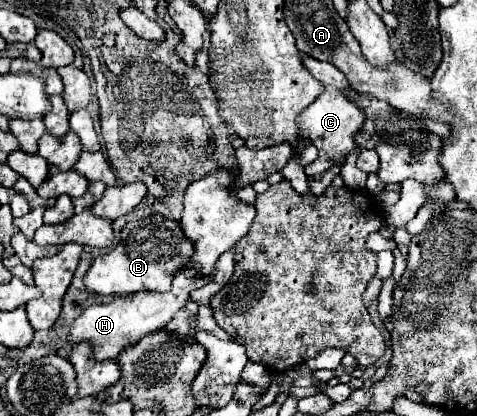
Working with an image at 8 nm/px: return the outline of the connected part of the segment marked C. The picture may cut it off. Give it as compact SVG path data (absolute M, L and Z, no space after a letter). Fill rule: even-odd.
M302 56L302 64L306 66L306 70L322 82L324 92L322 96L318 96L308 108L302 110L302 114L296 118L298 124L298 132L300 136L306 136L316 148L318 148L318 158L306 166L306 176L314 176L318 178L320 174L324 174L324 170L328 170L334 162L342 160L348 152L352 152L356 148L354 136L360 130L360 126L364 124L364 112L360 108L356 108L354 102L350 102L342 90L348 88L348 80L346 76L330 62L318 62L312 56Z

